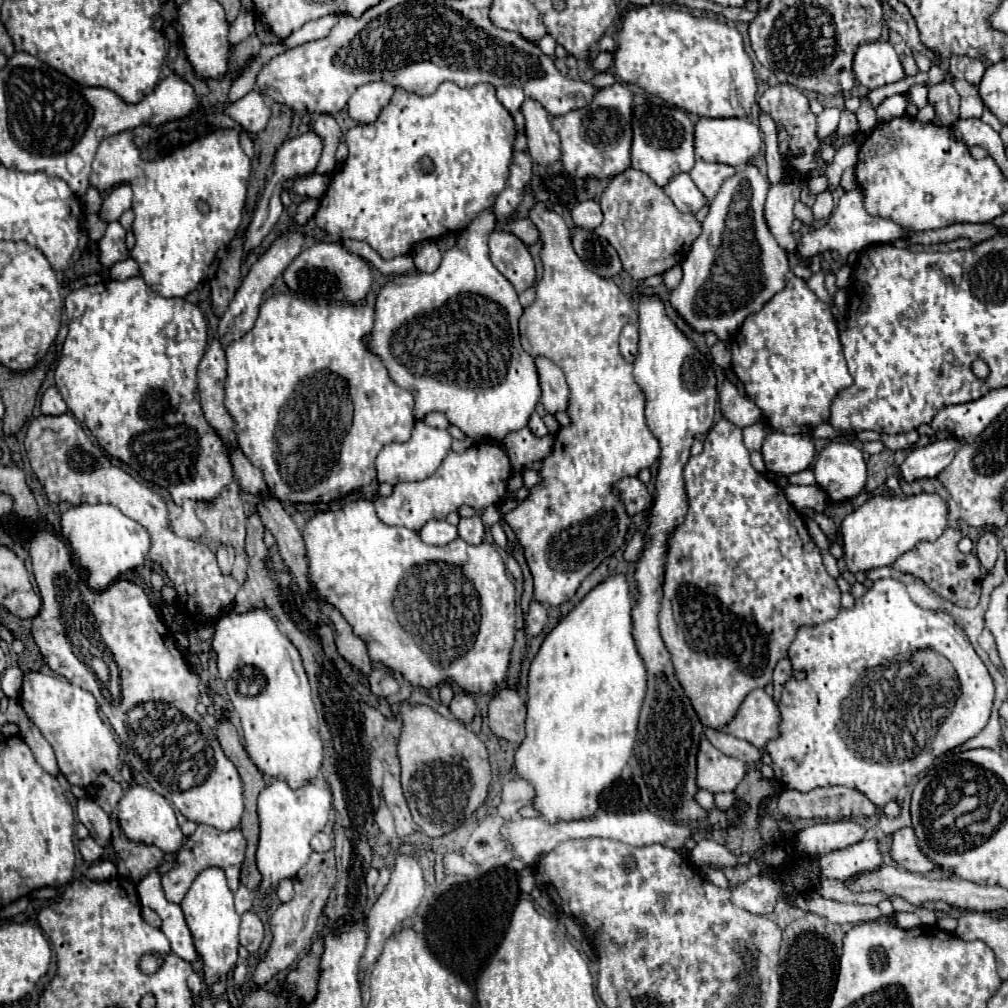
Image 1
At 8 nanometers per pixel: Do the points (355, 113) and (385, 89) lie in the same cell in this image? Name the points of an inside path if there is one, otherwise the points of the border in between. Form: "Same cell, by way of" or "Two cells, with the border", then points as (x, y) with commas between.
Same cell, by way of (368, 101)

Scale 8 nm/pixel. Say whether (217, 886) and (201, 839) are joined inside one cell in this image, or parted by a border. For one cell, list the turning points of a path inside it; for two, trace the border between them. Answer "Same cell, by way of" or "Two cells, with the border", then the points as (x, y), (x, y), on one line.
Two cells, with the border (180, 904), (183, 902), (195, 879), (199, 876), (199, 873), (209, 867), (222, 869), (225, 872), (229, 889), (234, 892)

